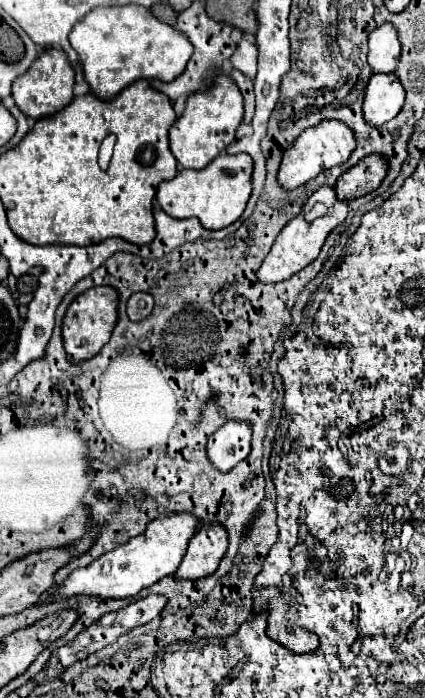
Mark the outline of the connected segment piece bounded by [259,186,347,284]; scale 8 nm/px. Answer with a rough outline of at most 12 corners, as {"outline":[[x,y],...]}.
{"outline":[[321,186],[301,212],[281,230],[259,268],[265,284],[291,278],[319,256],[327,234],[345,220],[347,202]]}

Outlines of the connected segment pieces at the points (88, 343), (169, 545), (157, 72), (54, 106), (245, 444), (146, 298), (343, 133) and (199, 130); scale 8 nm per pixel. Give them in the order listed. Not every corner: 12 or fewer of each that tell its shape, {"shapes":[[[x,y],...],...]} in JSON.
{"shapes":[[[89,288],[63,318],[71,362],[93,358],[119,318],[119,294]],[[163,514],[51,596],[131,598],[179,568],[199,520]],[[139,4],[91,10],[71,30],[91,92],[175,80],[185,34]],[[41,54],[13,82],[17,108],[35,120],[73,100],[65,54]],[[231,420],[207,442],[221,472],[251,452],[251,424]],[[137,292],[127,302],[133,322],[145,320],[153,310],[153,296]],[[321,120],[283,154],[287,190],[343,164],[357,146],[345,122]],[[217,76],[169,130],[183,168],[205,168],[243,120],[235,82]]]}

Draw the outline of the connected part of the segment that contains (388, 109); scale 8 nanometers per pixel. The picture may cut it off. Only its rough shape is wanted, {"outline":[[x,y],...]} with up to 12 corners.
{"outline":[[395,72],[371,76],[363,112],[373,126],[395,118],[405,90]]}

